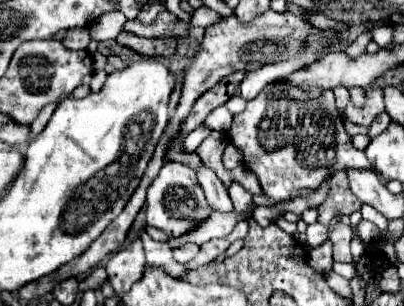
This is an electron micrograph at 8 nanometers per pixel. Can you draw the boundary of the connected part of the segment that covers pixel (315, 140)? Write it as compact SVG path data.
M276 83L266 91L274 97L274 101L250 101L240 115L232 117L232 125L226 131L226 139L242 151L244 165L258 177L264 195L268 195L274 203L300 197L302 189L318 189L320 183L336 171L372 169L372 173L376 173L370 161L366 161L364 151L354 149L352 137L344 129L344 123L336 109L334 93L330 89L322 91L310 87L308 91L302 91L294 85Z

